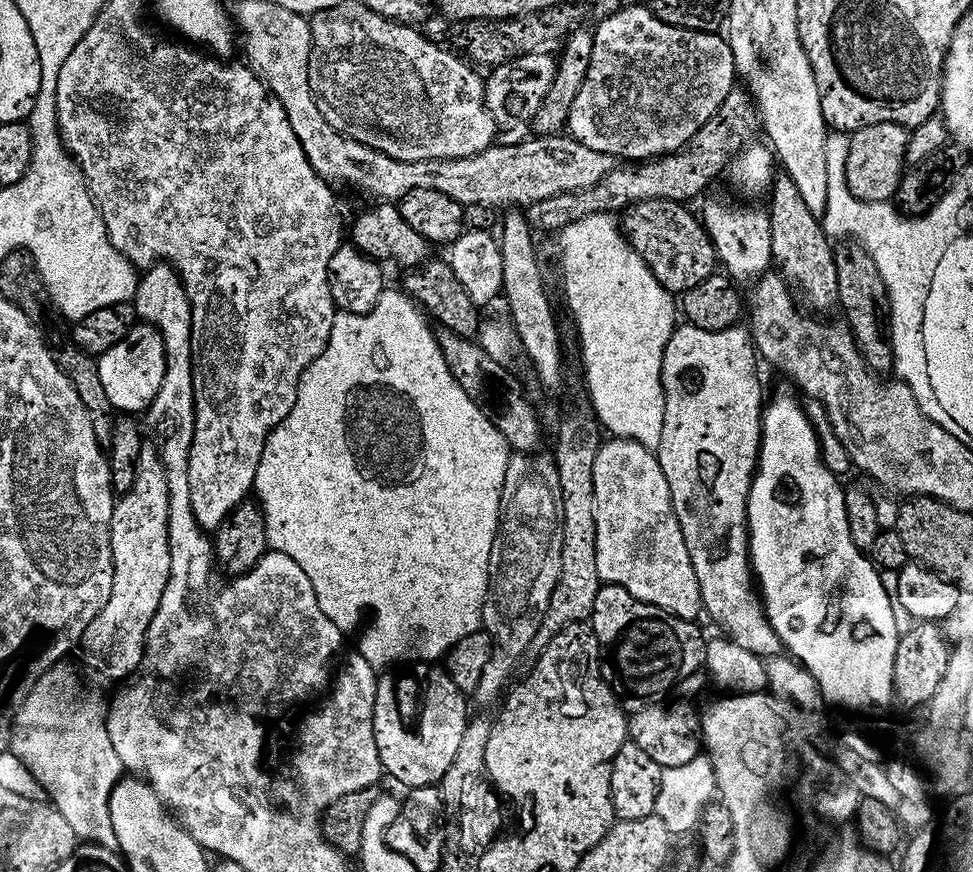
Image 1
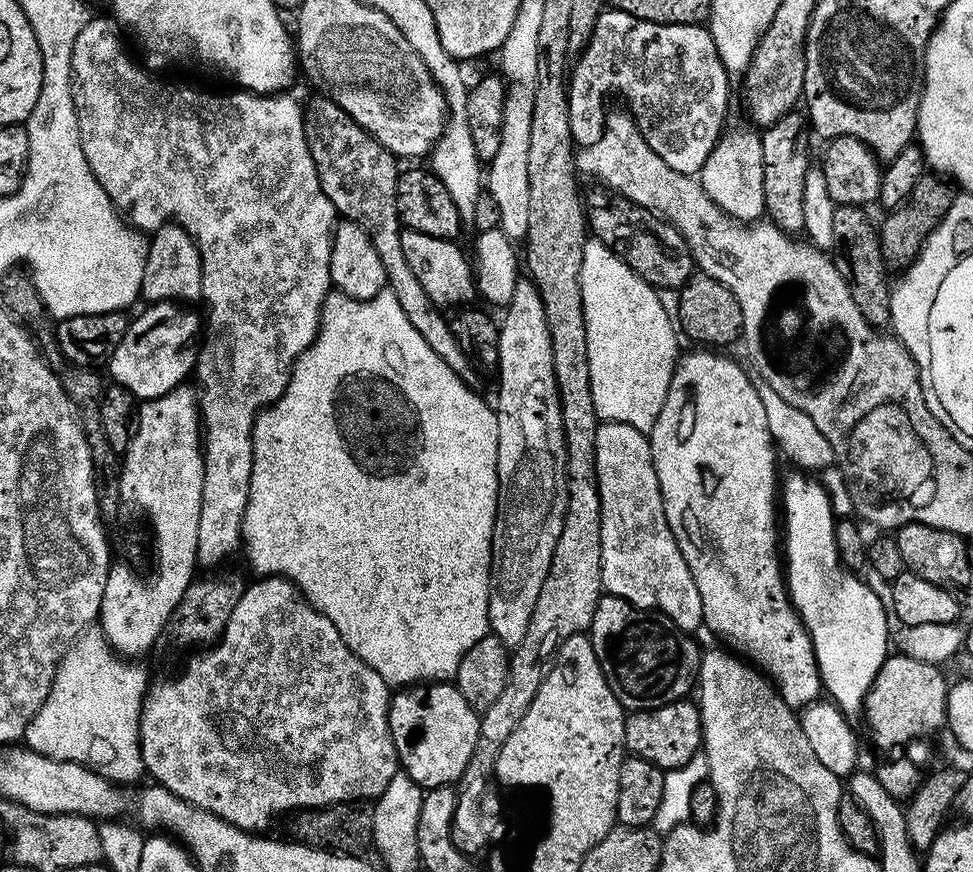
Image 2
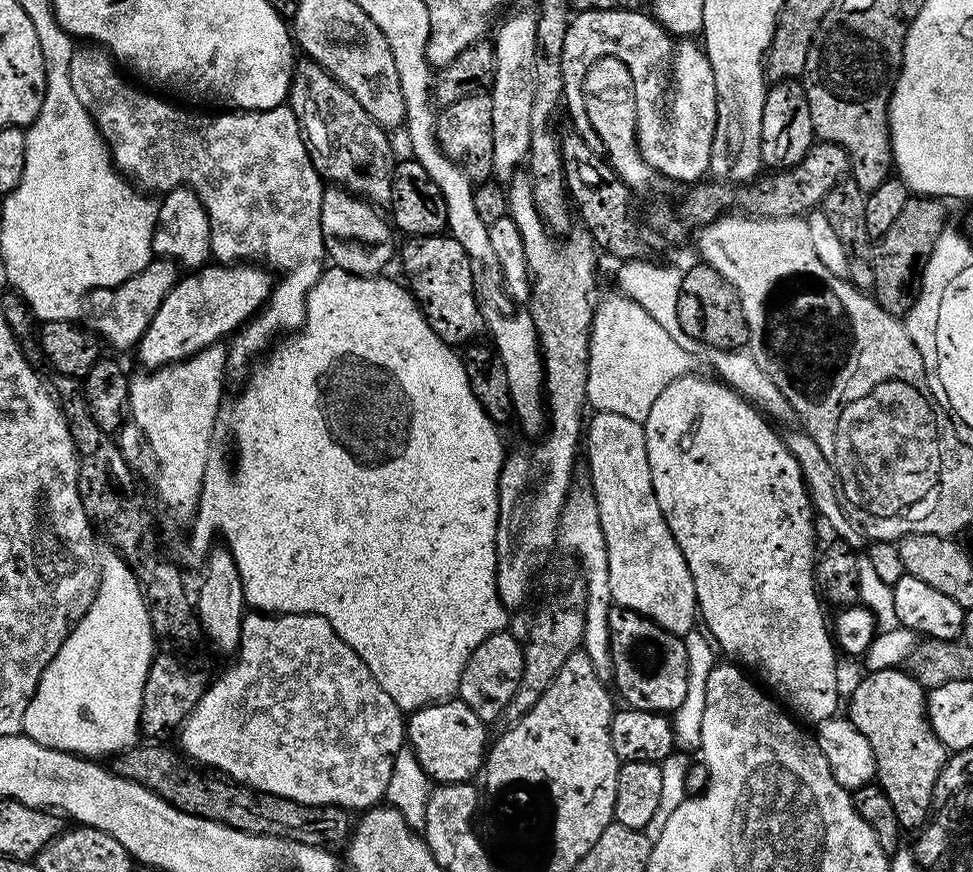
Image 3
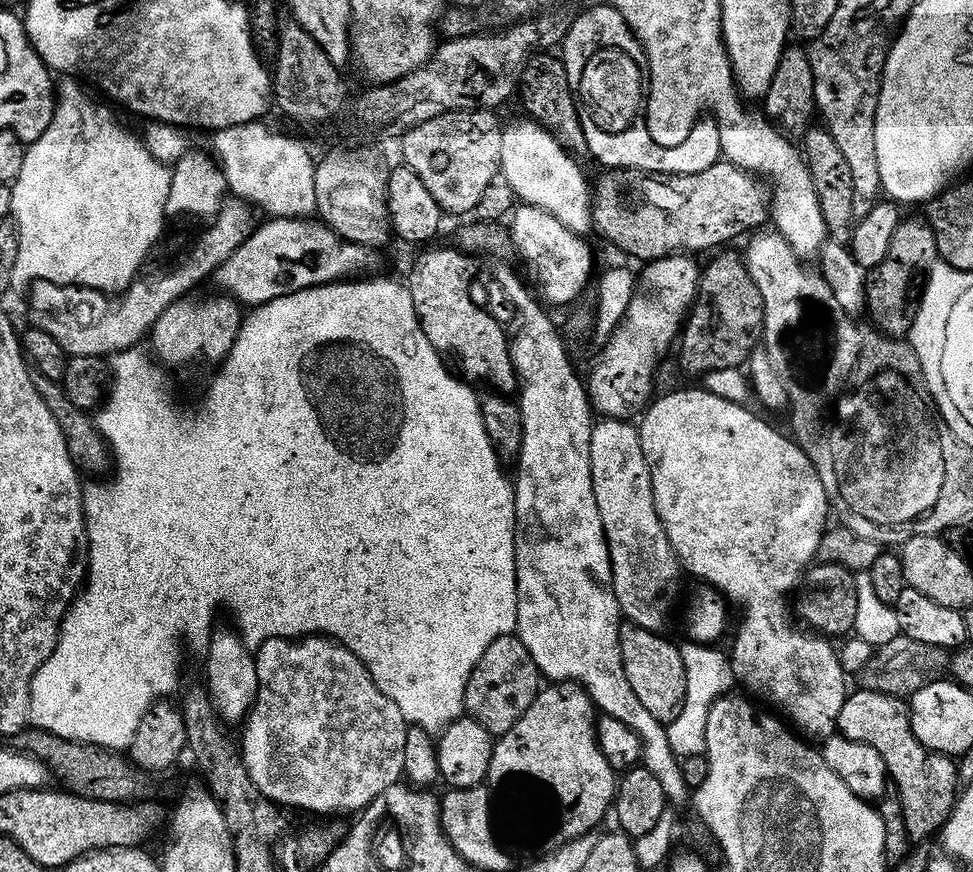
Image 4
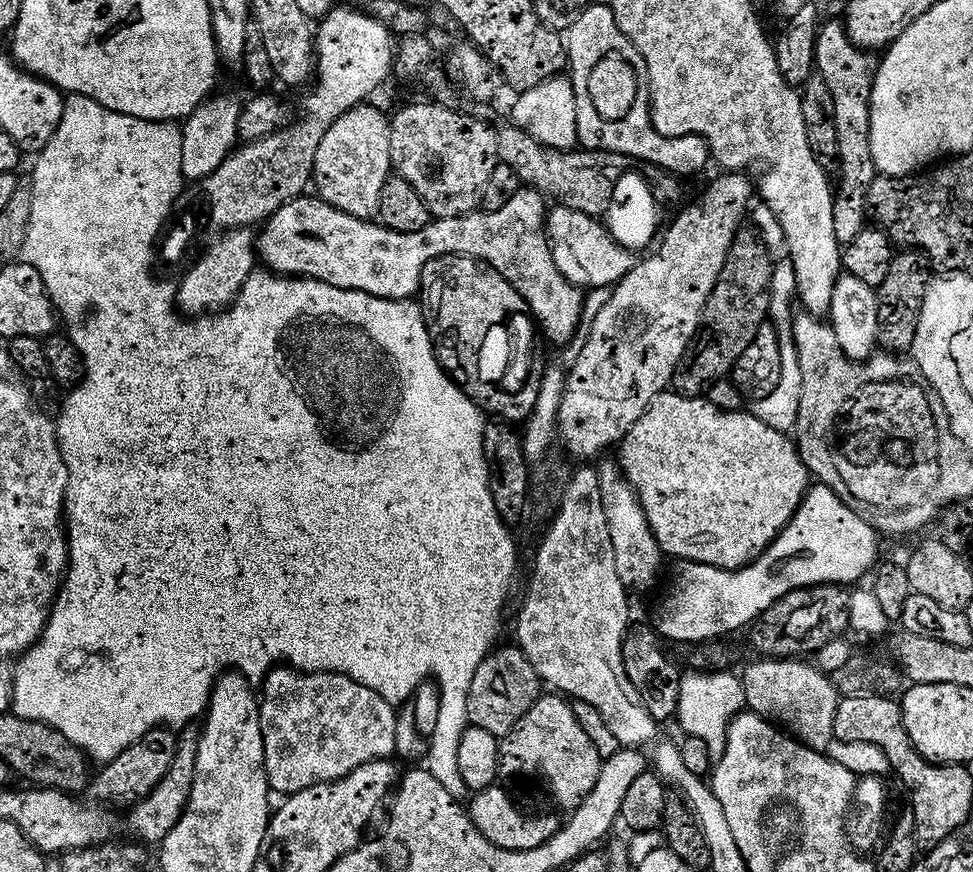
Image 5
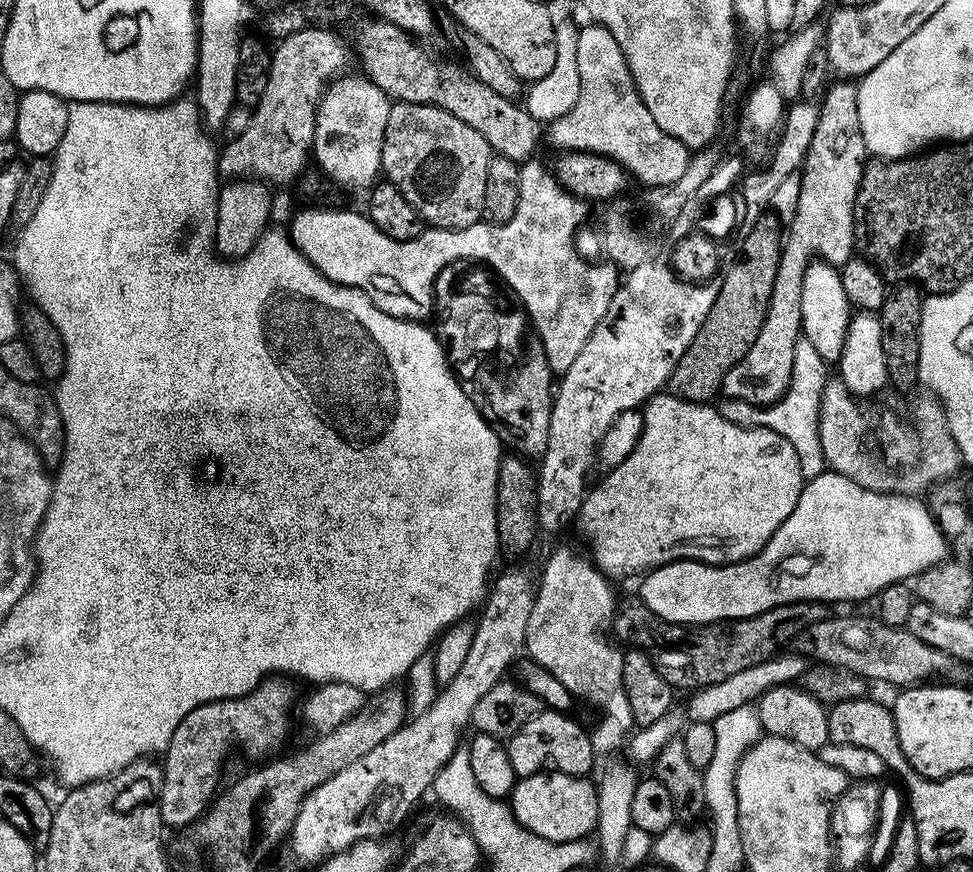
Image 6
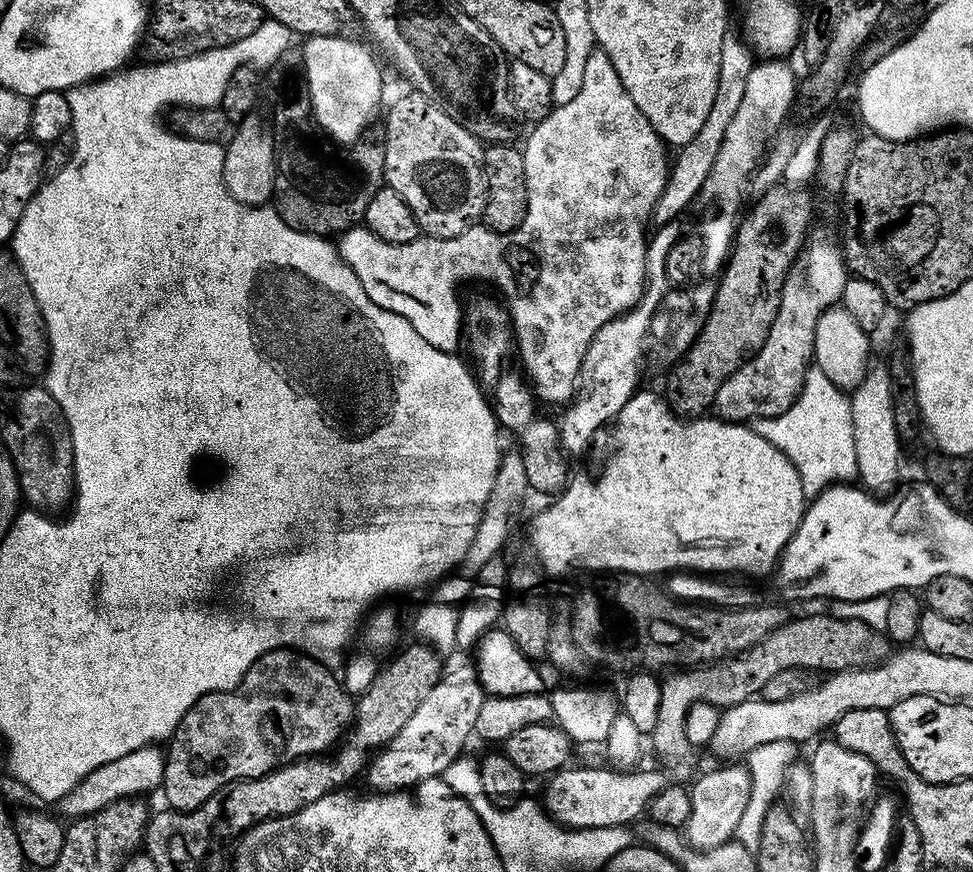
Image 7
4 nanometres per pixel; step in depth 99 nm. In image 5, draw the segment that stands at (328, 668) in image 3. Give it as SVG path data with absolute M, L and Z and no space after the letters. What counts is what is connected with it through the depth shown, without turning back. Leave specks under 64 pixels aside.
M277 666L264 677L262 687L264 696L262 692L259 706L264 769L273 793L291 794L312 784L337 780L366 762L389 759L396 751L397 709L370 686L354 682L354 678L340 672L297 672L295 668Z

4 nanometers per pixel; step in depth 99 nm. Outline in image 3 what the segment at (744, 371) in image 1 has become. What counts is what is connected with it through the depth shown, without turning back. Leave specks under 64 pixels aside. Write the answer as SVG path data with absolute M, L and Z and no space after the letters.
M689 374L670 382L670 386L666 386L662 390L662 394L658 394L654 406L650 406L650 414L642 421L646 438L646 454L650 462L650 474L654 482L654 494L658 498L658 506L662 510L662 514L666 518L666 526L670 526L670 534L674 534L674 538L686 558L686 566L694 578L698 616L707 635L717 645L724 644L725 650L732 652L731 659L733 661L739 662L745 669L753 668L757 672L755 675L766 685L767 691L793 717L799 718L801 721L809 720L812 726L819 726L825 720L831 720L837 715L836 707L839 704L841 707L842 696L840 700L840 676L836 673L838 648L834 643L829 621L828 624L824 621L824 612L820 609L822 600L818 595L815 577L818 563L817 521L814 519L814 509L808 486L804 483L804 475L794 454L790 454L790 450L784 445L781 433L779 431L776 433L770 426L772 424L744 396L719 379L707 380L704 376L696 375Z

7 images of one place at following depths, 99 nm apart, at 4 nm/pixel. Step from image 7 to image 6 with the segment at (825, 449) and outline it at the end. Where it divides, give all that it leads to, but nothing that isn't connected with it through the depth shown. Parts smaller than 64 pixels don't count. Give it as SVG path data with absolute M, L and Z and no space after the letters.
M802 338L796 344L790 386L782 399L761 406L721 395L715 401L714 407L719 416L726 418L726 422L743 424L750 428L768 428L774 434L786 438L786 442L794 446L794 454L798 454L798 462L802 466L805 481L812 480L826 471L826 461L820 441L820 394L826 383L824 368L826 362L818 354L818 350L814 350L814 346L810 346L810 342Z

